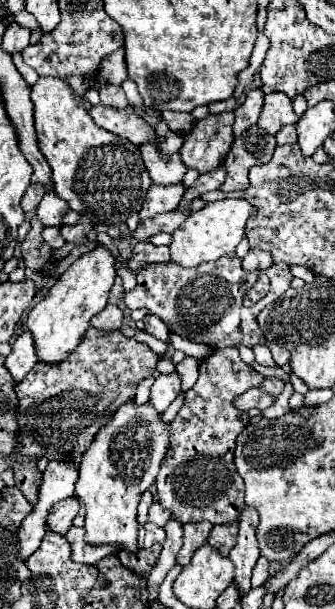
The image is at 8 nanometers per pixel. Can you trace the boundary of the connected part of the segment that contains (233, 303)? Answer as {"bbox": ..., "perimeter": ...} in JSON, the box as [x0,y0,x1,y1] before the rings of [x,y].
{"bbox":[125,257,293,349],"perimeter":[[[221,257],[219,261],[203,263],[191,269],[183,269],[175,263],[153,263],[145,269],[137,271],[137,287],[125,293],[125,305],[129,309],[145,307],[149,313],[161,317],[171,331],[187,337],[195,343],[205,343],[213,349],[245,345],[253,347],[257,343],[265,343],[263,331],[259,331],[255,317],[259,311],[279,299],[293,279],[287,265],[273,263],[269,267],[271,291],[257,305],[245,309],[243,297],[257,283],[257,271],[243,271],[239,257]]]}

